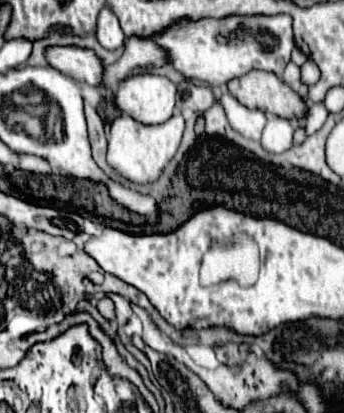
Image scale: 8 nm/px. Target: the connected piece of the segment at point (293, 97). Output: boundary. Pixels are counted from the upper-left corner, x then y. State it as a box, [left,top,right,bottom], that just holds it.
[228,70,306,120]

